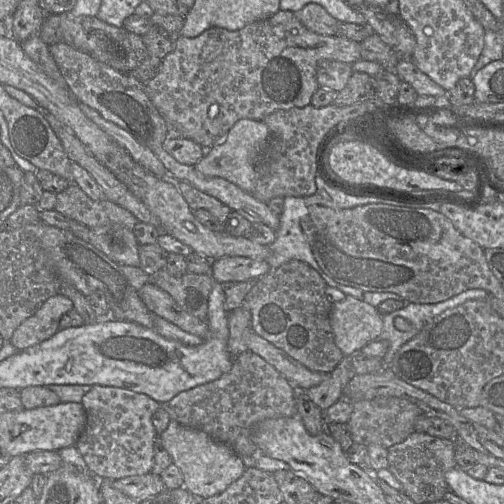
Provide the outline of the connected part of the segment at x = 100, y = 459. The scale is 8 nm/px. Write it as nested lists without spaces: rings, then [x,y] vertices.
[[[93,385],[82,398],[86,424],[75,443],[90,473],[97,479],[117,480],[149,473],[158,437],[152,415],[160,403],[146,394],[128,389]]]

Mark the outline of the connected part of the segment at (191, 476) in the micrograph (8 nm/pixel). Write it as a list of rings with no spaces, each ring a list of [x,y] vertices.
[[[170,420],[168,427],[159,438],[163,447],[171,455],[173,463],[183,474],[183,487],[200,498],[223,492],[245,472],[246,463],[243,458],[228,445],[214,440],[202,430],[186,427],[175,420]]]

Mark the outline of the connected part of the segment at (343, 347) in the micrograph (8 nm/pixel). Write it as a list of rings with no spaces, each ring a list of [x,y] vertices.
[[[346,295],[343,301],[332,304],[331,328],[337,347],[343,352],[344,356],[350,356],[380,337],[383,329],[383,316],[377,307],[368,304],[364,300]]]

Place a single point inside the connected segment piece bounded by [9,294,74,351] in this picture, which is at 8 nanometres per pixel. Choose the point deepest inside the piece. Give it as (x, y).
(42, 325)

